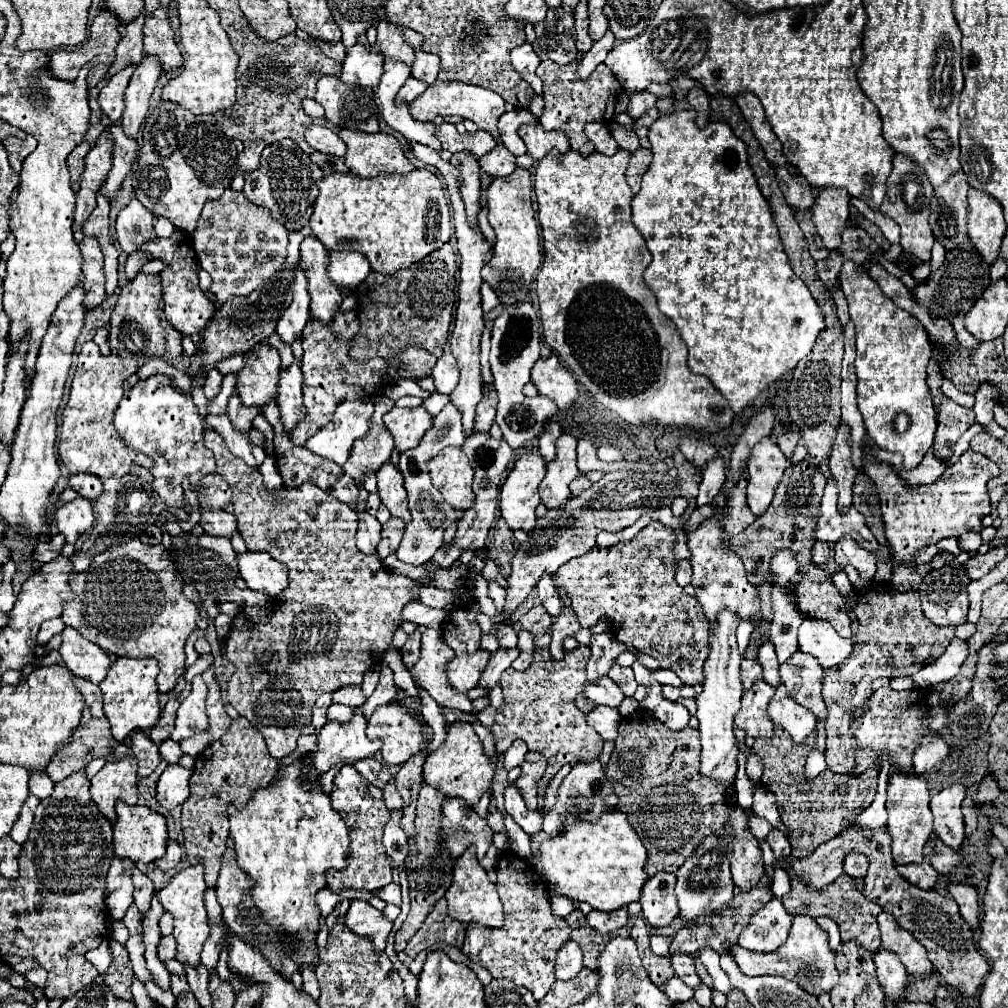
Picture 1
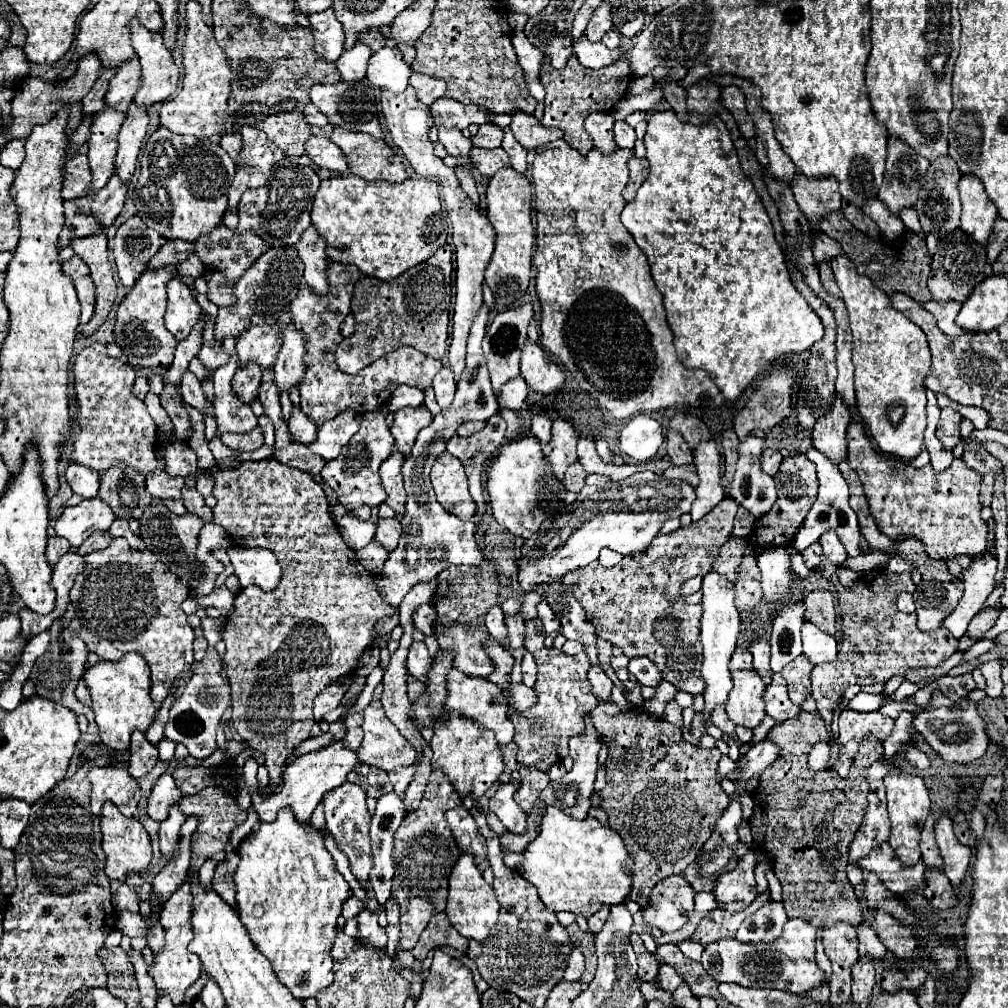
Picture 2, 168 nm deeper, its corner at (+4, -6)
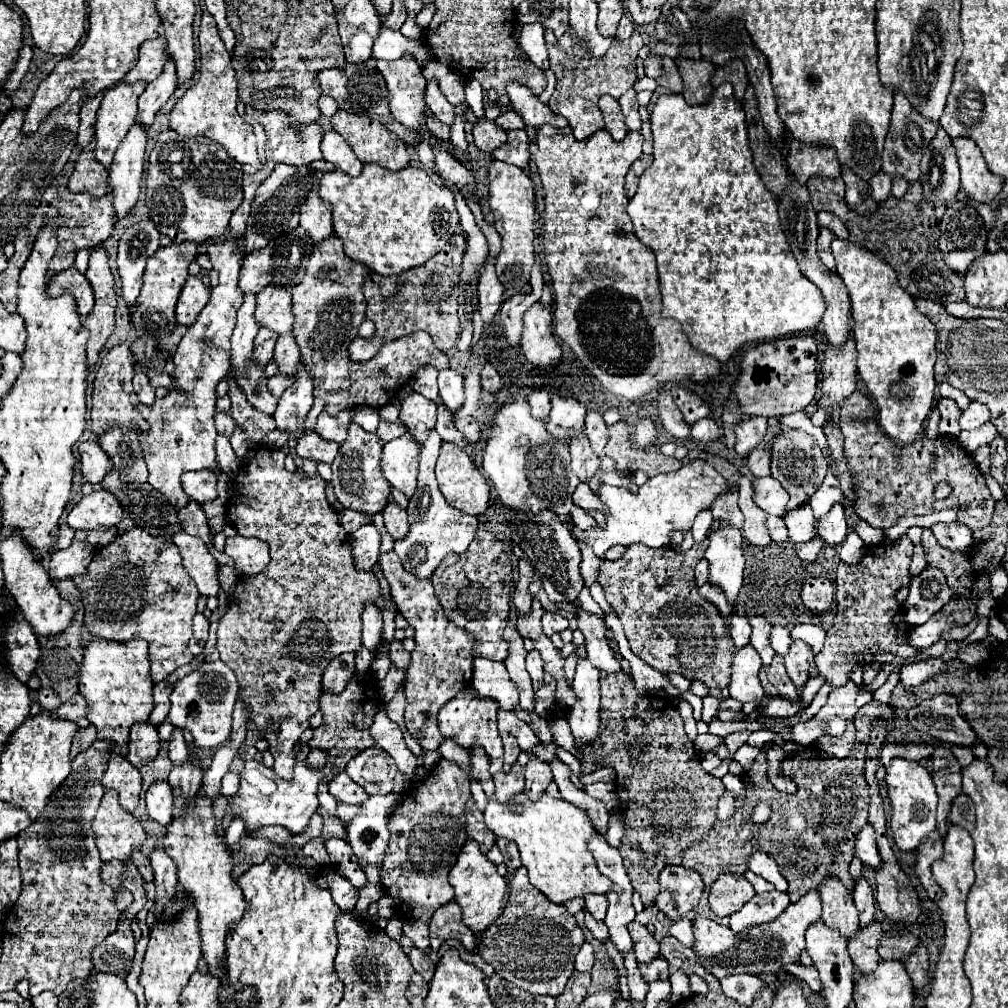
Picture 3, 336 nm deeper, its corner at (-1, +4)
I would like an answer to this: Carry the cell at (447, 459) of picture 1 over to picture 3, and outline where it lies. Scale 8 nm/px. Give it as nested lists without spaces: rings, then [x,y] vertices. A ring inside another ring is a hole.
[[[443,443],[435,473],[441,493],[453,507],[467,515],[481,515],[487,509],[489,485],[457,445]]]

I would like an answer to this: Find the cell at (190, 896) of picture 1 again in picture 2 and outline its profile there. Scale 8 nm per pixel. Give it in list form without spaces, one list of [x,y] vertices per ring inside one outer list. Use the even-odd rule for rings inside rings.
[[[184,881],[178,887],[178,891],[162,905],[160,923],[164,927],[166,941],[164,941],[164,947],[158,953],[154,953],[154,963],[148,967],[148,975],[154,979],[158,993],[170,997],[174,1005],[182,1005],[184,1003],[184,995],[186,995],[188,987],[202,973],[200,959],[194,953],[188,951],[188,943],[194,939],[192,927],[190,927],[190,915],[192,915],[192,893],[190,893],[190,883]]]

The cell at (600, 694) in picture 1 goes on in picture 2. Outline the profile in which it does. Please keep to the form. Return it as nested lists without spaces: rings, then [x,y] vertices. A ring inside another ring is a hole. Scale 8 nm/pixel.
[[[600,665],[590,667],[588,679],[590,679],[590,685],[592,685],[592,689],[594,689],[594,695],[596,695],[598,699],[608,701],[608,699],[610,699],[610,691],[612,691],[612,681],[606,677],[606,673],[602,671]]]

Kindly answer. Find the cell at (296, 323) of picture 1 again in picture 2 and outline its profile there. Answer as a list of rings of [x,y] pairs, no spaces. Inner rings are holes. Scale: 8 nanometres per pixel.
[[[292,323],[288,327],[284,327],[282,333],[284,333],[284,345],[282,345],[278,359],[274,363],[274,373],[276,373],[278,391],[288,393],[290,387],[300,385],[304,371],[306,371],[304,339]]]

